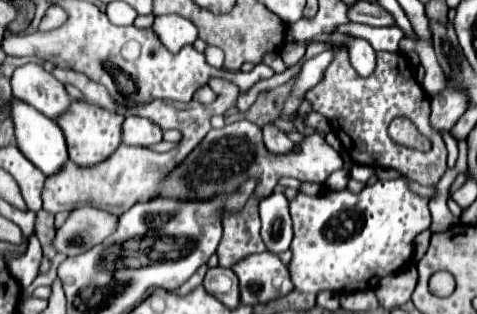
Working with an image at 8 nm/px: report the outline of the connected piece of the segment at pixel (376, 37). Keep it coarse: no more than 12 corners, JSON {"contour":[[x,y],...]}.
{"contour":[[349,22],[335,31],[369,41],[375,51],[398,51],[398,26]]}

